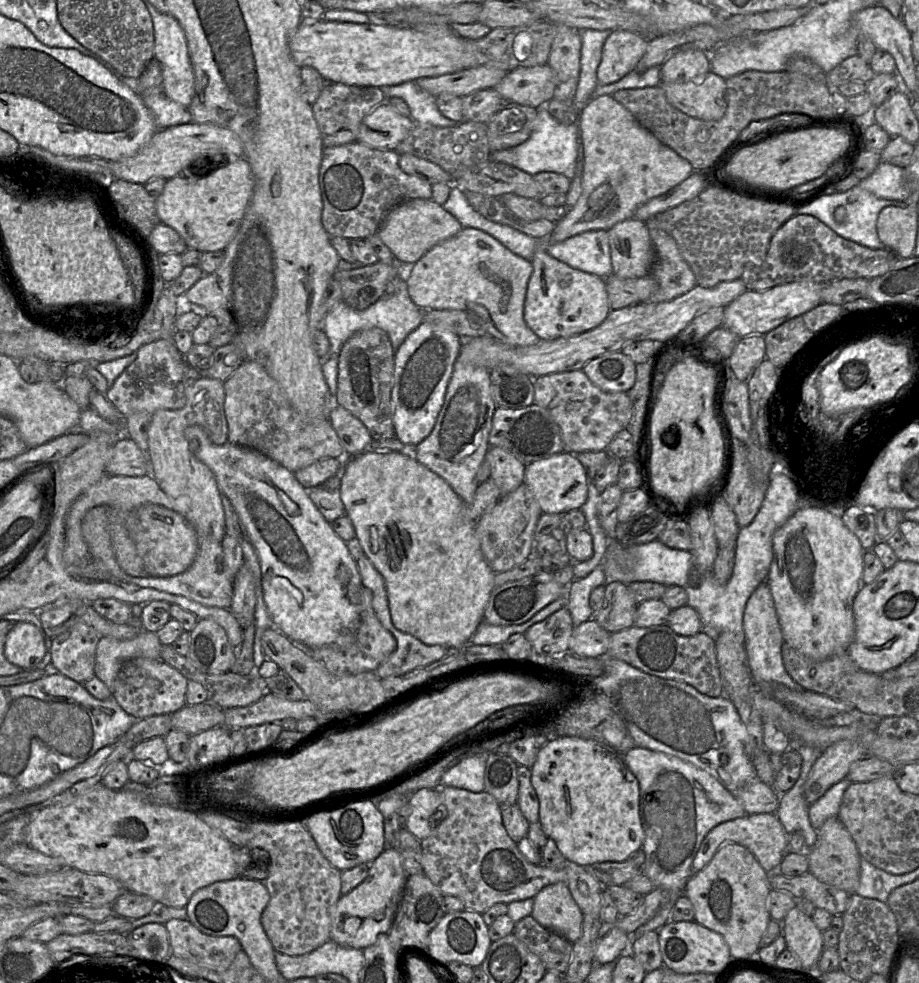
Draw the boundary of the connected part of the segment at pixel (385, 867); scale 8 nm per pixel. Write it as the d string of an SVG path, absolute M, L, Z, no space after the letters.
M394 848L384 850L370 863L365 880L332 907L330 940L339 945L365 949L376 942L379 934L388 933L407 881L400 854Z

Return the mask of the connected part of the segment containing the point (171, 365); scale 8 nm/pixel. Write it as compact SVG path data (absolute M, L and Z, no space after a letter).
M158 339L142 345L137 353L136 360L132 362L108 388L106 397L124 415L134 412L147 412L152 415L160 409L180 409L187 401L187 388L199 379L200 373L186 361L185 355L176 348L172 339Z

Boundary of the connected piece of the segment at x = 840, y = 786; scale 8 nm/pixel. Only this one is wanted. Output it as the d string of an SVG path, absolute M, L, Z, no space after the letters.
M844 778L831 786L825 794L813 802L808 808L808 816L812 826L818 830L831 817L838 816L842 798L851 784L851 780Z

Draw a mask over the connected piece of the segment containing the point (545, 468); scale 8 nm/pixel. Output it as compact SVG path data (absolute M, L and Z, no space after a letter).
M564 450L528 464L524 483L534 495L543 514L565 514L582 508L587 500L590 478L576 454Z

